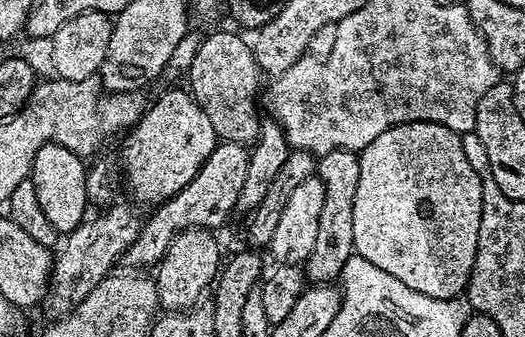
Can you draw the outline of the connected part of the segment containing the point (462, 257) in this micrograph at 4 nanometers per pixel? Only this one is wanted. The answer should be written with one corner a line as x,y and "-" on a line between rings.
401,122
398,126
388,128
388,132
380,132
372,144
368,144
358,154
360,160
360,180
356,187
356,200
352,203
352,240
357,257
368,260
368,264
376,264
376,268
384,268
388,276
396,276
400,284
408,284
412,292
424,292
424,296
433,298
456,298
465,291
470,283
472,268
476,260
476,248
480,240
480,216
482,215
482,185
480,176
476,176
476,168
468,164
468,156
464,156
462,135
455,130
444,128
444,124
435,122

